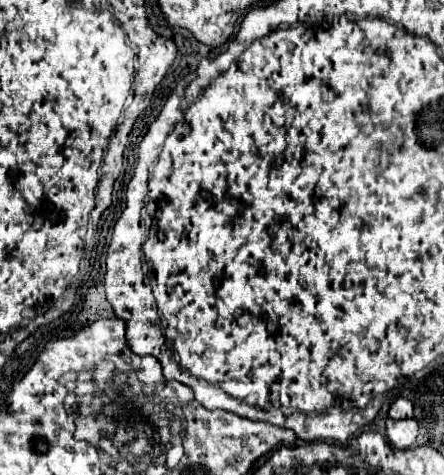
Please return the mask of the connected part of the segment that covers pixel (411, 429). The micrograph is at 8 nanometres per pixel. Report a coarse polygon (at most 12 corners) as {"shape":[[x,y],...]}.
{"shape":[[386,419],[394,447],[408,449],[418,437],[416,419]]}

